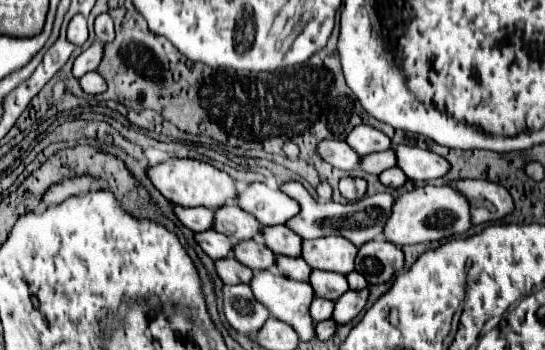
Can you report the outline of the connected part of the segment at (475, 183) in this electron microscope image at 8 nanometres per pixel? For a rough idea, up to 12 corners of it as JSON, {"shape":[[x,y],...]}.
{"shape":[[488,180],[448,182],[470,204],[472,224],[512,212],[512,196]]}

